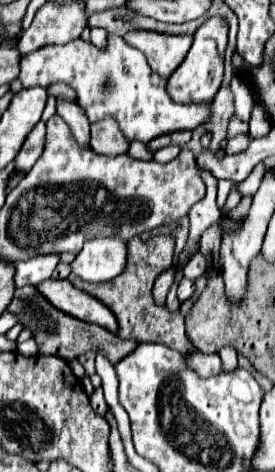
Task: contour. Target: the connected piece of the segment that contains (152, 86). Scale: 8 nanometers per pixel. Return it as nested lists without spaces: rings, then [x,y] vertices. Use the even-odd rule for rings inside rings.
[[[109,34],[107,50],[101,52],[85,40],[43,46],[21,58],[19,80],[23,88],[65,82],[77,92],[77,104],[87,112],[89,122],[113,116],[127,140],[149,142],[177,130],[195,130],[211,118],[211,104],[175,104],[167,94],[167,80],[153,74],[145,56],[129,46],[121,36]]]

